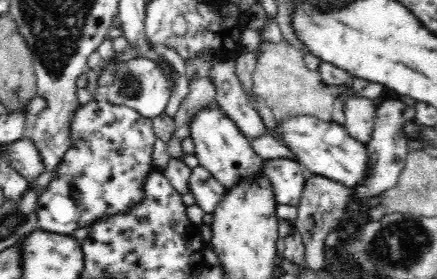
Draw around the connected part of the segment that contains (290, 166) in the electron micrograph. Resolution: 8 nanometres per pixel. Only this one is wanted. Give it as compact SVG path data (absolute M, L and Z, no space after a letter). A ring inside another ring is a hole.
M281 157L265 161L263 172L268 177L272 196L277 204L297 206L307 179L303 166L294 159Z

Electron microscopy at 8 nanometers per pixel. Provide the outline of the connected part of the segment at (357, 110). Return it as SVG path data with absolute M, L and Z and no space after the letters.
M354 94L345 101L343 112L345 116L343 125L348 134L356 141L368 144L375 129L376 106L373 100Z

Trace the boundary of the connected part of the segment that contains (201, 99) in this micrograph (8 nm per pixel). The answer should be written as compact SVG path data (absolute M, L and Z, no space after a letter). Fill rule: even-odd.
M197 75L192 80L189 84L190 91L186 98L182 100L174 117L174 134L166 142L166 152L172 158L182 158L184 156L182 140L191 136L190 127L195 114L204 107L217 105L215 100L217 93L215 87L211 84L211 80L208 77L198 77Z

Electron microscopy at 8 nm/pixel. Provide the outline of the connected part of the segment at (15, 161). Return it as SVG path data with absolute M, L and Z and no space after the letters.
M24 137L13 143L7 144L10 164L28 182L38 178L42 172L46 171L43 165L42 155L32 139Z

